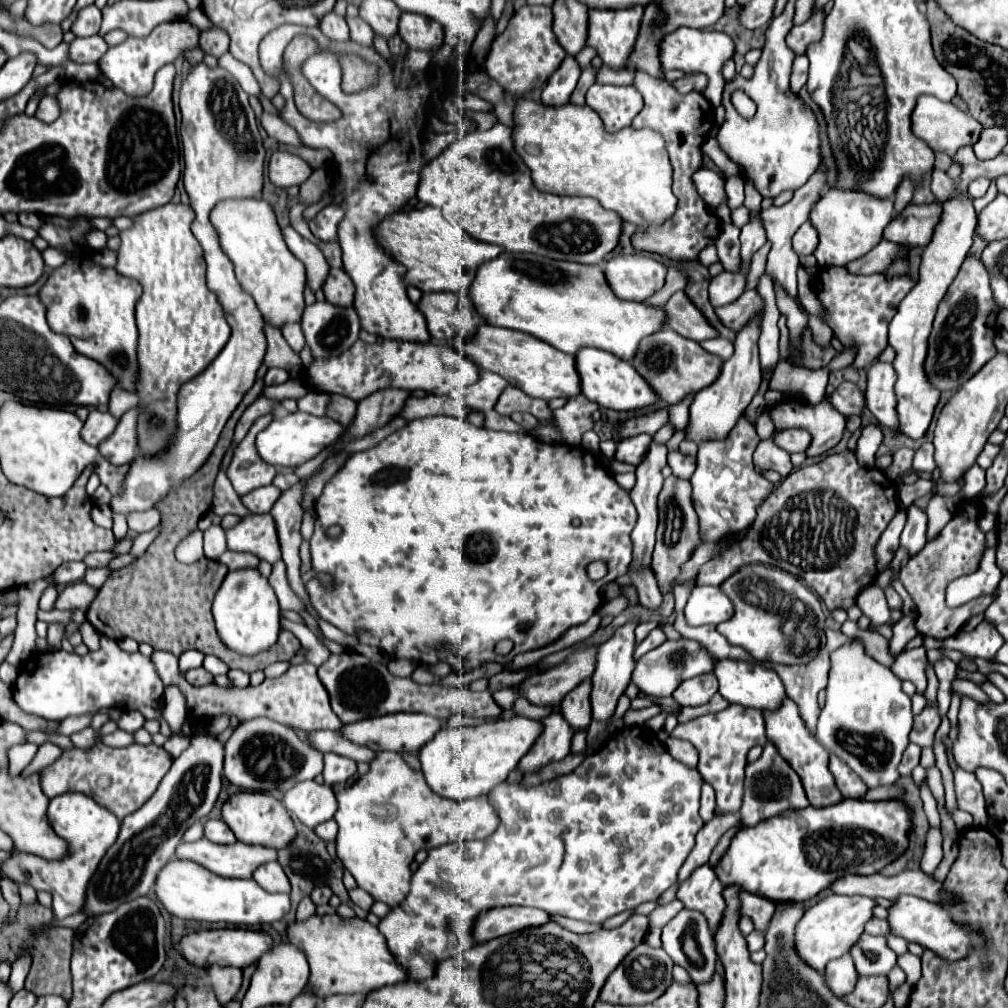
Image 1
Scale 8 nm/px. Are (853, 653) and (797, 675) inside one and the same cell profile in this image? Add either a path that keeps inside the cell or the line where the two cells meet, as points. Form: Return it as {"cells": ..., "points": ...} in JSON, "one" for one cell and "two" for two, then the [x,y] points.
{"cells":"two","points":[[826,690],[831,668],[831,653],[833,653],[833,651],[836,651],[839,647],[848,644],[848,642],[850,642],[850,638]]}

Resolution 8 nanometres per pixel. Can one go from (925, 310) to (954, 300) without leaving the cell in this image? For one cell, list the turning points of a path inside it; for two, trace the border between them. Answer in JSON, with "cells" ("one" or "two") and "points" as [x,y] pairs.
{"cells":"two","points":[[928,338],[939,303],[959,273]]}

